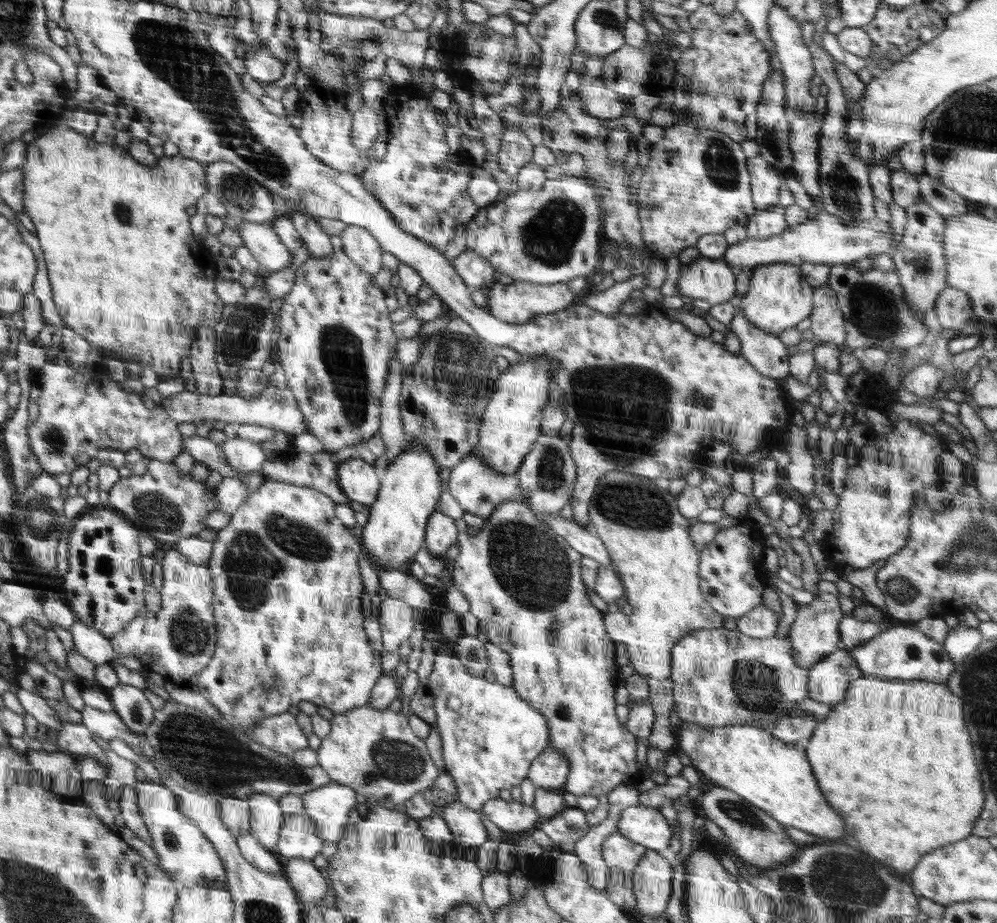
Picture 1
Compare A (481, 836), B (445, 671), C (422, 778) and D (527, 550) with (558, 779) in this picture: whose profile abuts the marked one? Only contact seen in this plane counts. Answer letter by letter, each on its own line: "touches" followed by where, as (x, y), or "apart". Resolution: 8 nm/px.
A: apart
B: touches (533, 759)
C: apart
D: touches (566, 758)

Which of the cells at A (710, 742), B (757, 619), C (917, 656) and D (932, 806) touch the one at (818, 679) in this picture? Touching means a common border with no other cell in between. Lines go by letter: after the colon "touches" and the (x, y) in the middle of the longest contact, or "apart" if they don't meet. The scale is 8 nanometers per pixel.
A: apart
B: apart
C: touches (852, 659)
D: touches (846, 690)

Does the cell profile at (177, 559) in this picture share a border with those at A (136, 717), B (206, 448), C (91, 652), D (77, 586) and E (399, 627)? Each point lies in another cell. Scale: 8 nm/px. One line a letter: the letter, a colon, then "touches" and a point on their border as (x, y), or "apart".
A: apart
B: apart
C: touches (112, 648)
D: touches (124, 628)
E: apart

